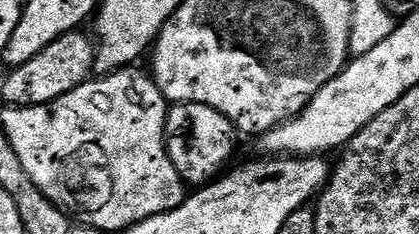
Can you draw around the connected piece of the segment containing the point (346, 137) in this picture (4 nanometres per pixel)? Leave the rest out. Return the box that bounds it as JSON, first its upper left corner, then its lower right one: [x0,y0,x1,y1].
[262,56,401,158]

